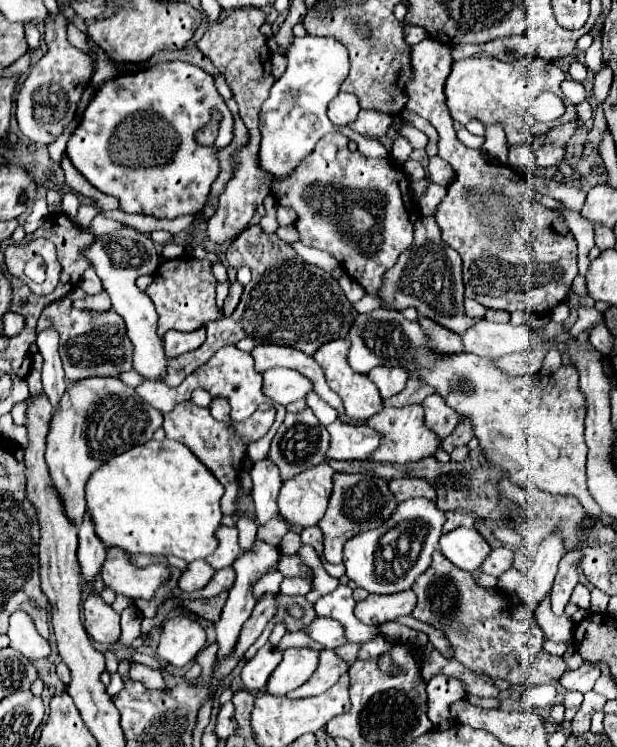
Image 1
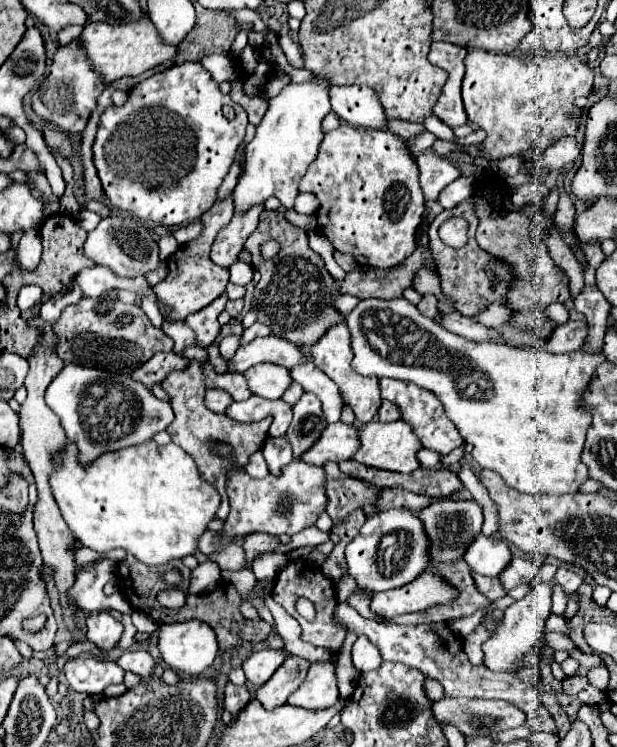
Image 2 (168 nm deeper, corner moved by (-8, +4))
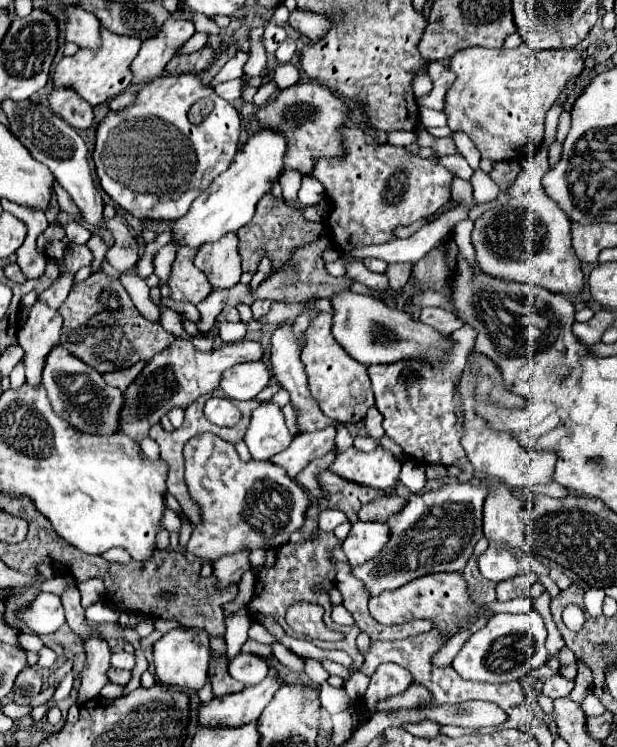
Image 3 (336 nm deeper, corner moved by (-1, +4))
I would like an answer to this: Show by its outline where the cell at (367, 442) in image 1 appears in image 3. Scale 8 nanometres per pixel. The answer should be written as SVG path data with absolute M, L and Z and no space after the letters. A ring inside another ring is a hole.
M323 428L317 432L303 432L297 434L287 450L275 454L269 462L285 468L289 478L295 478L311 460L321 458L329 450L333 450L335 442L335 428Z

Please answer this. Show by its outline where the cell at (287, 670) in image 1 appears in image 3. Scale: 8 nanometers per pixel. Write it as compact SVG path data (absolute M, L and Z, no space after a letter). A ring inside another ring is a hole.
M265 678L263 682L249 686L241 692L227 694L223 698L213 698L211 702L201 702L197 710L197 722L203 728L235 728L255 722L267 702L275 696L279 686Z

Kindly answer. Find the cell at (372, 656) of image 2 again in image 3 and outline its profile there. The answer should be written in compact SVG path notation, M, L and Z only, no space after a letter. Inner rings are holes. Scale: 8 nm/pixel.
M355 672L355 674L351 676L351 680L345 684L345 692L349 694L351 700L357 702L357 700L363 698L367 686L369 686L369 678L367 678L365 674L361 674L361 672Z

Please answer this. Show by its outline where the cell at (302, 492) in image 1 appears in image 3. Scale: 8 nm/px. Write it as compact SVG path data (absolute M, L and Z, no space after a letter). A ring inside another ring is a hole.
M215 434L191 438L183 448L183 458L189 496L201 514L201 522L193 526L193 534L187 542L187 552L193 556L215 562L225 554L241 550L275 548L285 544L289 536L301 528L309 498L295 480L283 474L281 466L261 460L243 462L235 446ZM249 538L251 542L247 542Z

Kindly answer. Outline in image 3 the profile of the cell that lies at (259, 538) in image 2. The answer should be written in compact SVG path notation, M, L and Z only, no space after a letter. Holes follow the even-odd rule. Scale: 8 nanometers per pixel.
M241 550L239 554L223 556L223 558L219 558L219 562L213 564L213 574L217 578L217 584L215 584L217 590L225 590L231 584L237 584L239 582L241 574L249 570L247 556L249 556L249 552L247 550Z

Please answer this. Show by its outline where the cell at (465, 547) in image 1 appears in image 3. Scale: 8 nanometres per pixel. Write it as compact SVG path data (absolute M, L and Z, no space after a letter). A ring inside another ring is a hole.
M493 544L479 558L479 570L491 582L503 582L507 578L515 578L521 572L519 564L515 562L515 556L509 554L505 548Z

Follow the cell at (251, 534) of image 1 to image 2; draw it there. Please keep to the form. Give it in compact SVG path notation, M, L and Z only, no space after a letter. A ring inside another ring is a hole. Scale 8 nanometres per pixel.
M262 552L262 554L258 554L258 558L252 560L250 568L252 568L252 572L254 570L262 570L260 576L258 576L258 572L254 572L258 580L262 580L262 578L274 580L278 576L278 572L282 570L280 562L282 562L282 566L288 564L288 560L286 560L286 556L282 552Z

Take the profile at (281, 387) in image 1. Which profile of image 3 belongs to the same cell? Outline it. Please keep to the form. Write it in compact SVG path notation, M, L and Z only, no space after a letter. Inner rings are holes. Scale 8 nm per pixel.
M245 362L225 370L219 386L231 400L253 400L269 384L269 378L263 362Z

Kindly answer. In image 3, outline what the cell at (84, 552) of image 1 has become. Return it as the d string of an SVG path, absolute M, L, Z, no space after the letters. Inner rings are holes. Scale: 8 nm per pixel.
M37 594L35 600L21 610L17 610L17 618L25 622L35 634L51 634L59 630L65 622L65 610L61 600L55 594Z

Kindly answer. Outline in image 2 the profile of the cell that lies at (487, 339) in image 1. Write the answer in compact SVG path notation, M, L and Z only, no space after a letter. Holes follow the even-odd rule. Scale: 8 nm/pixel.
M448 312L442 316L442 326L458 336L464 336L468 340L474 342L492 342L492 340L500 340L502 334L494 328L488 328L480 322L476 322L474 318L462 316L460 312Z

